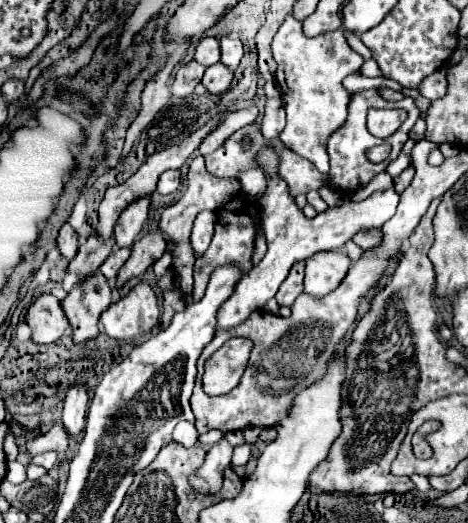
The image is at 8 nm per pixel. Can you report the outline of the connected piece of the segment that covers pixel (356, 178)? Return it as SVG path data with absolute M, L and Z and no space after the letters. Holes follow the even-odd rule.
M367 90L355 92L355 94L353 94L353 104L349 104L349 118L347 118L345 126L341 126L341 130L337 130L337 134L333 134L333 138L329 138L329 146L327 146L327 152L329 152L329 158L331 158L331 170L329 170L329 176L327 176L329 186L333 186L333 188L335 188L337 192L341 192L341 194L353 194L355 190L367 186L375 174L385 172L387 166L389 166L389 162L393 162L393 160L399 156L403 144L409 140L409 130L411 130L413 124L419 120L419 116L421 116L421 112L419 112L419 108L415 106L415 100L409 98L409 96L403 98L401 102L387 102L387 100L383 100L377 92L367 92ZM371 108L405 108L405 110L409 112L409 118L407 118L407 122L405 122L393 136L389 136L389 138L385 138L385 140L383 140L383 138L375 138L373 134L369 134L369 130L367 130L367 126L365 126L367 112L369 112ZM383 142L389 142L389 144L393 146L391 156L389 156L385 162L381 162L381 164L369 162L367 156L365 156L365 152L367 152L369 148L377 146L377 144L383 144Z

